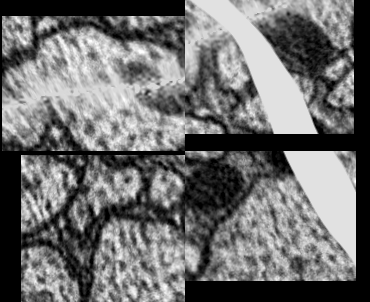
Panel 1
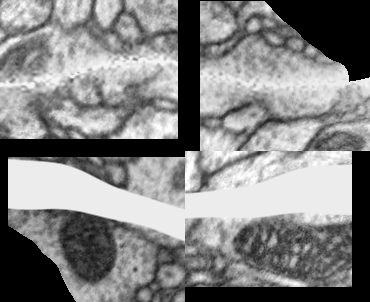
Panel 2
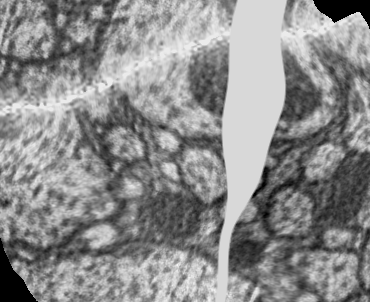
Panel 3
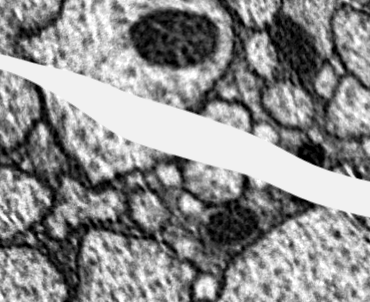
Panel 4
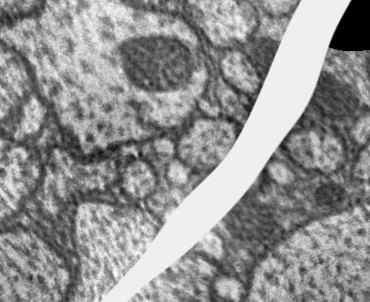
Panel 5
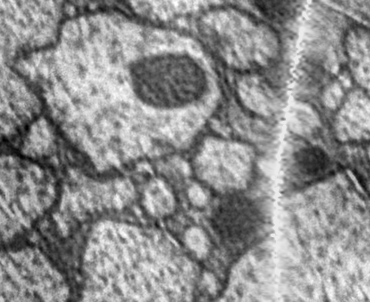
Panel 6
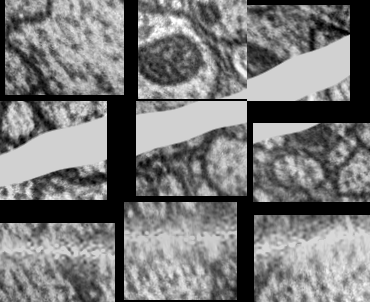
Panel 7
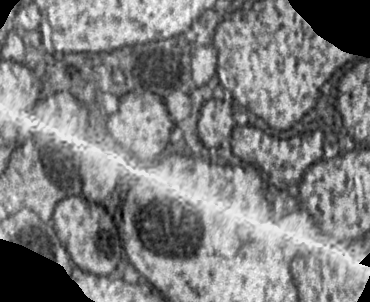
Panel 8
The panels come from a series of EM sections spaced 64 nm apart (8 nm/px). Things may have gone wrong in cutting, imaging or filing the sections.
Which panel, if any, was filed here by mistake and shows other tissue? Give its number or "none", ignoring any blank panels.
2

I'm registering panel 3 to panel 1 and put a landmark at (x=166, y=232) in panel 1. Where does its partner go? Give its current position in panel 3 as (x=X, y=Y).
(x=97, y=164)

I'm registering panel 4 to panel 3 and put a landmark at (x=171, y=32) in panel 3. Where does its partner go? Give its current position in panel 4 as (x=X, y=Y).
(x=101, y=42)

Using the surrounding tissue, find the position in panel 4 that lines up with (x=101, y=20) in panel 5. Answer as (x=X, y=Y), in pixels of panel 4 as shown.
(x=113, y=9)

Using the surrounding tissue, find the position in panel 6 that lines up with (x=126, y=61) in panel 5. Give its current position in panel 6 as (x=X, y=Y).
(x=133, y=77)

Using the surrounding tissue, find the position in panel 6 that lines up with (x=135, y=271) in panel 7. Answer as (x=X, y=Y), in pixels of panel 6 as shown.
(x=121, y=275)

